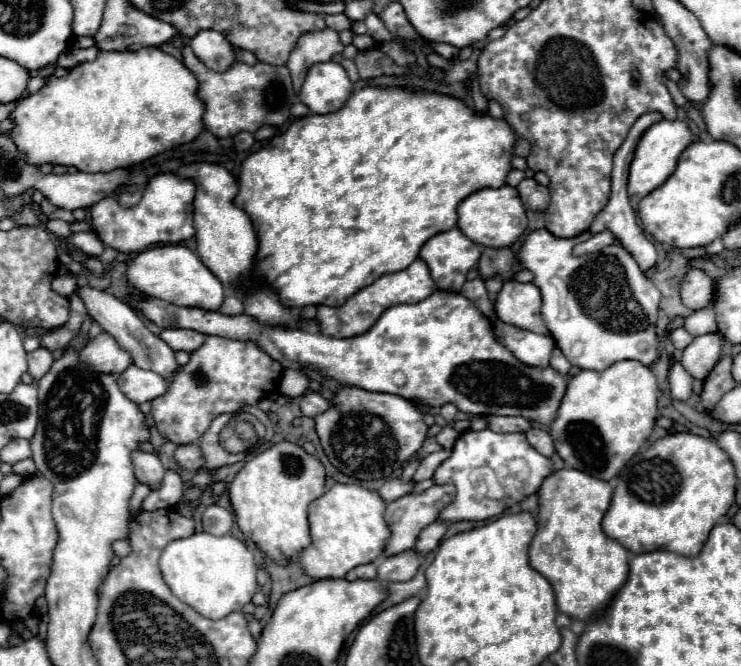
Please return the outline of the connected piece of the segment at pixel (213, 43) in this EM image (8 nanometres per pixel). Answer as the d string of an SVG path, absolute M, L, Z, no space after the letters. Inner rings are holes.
M199 31L193 39L189 39L189 43L197 59L201 59L201 63L205 63L213 71L225 71L231 63L235 63L235 47L219 31Z

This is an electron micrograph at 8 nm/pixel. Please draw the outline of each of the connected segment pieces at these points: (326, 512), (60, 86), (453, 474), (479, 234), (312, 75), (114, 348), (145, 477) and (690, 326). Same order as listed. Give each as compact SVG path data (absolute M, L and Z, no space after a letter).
M333 485L325 495L309 505L309 523L313 543L301 551L299 563L305 573L313 579L345 577L357 565L373 563L385 551L385 543L391 535L383 515L385 501L379 493L369 491L361 485Z
M145 47L139 51L101 51L95 61L73 67L67 77L49 77L43 89L21 99L11 113L11 119L15 121L11 139L27 155L27 163L37 167L53 163L77 167L87 173L137 167L175 145L193 141L203 131L205 105L195 91L195 75L159 47Z
M491 429L463 431L451 451L451 457L445 459L433 475L435 483L453 483L457 489L455 503L447 505L439 519L483 521L489 517L499 517L505 509L535 493L543 479L547 479L551 473L551 459L535 451L527 443L525 433L495 433Z
M503 185L499 189L475 191L473 195L469 195L467 199L463 199L459 203L457 213L459 213L457 227L469 239L473 239L473 243L479 243L485 247L509 247L527 229L527 215L525 215L523 201L521 201L517 189L509 187L509 185Z
M315 63L309 67L305 83L299 91L301 103L309 107L311 113L333 113L339 111L351 95L351 81L345 69L335 63Z
M105 331L87 341L87 345L81 351L81 361L89 363L101 373L113 375L123 373L133 363L131 355L125 349L121 349L119 343Z
M135 451L131 457L133 457L137 481L145 483L149 489L159 489L165 475L165 467L159 461L159 457L145 451Z
M713 297L705 308L695 311L695 313L692 313L685 319L684 328L687 329L693 337L717 332L714 311L715 302L716 299Z

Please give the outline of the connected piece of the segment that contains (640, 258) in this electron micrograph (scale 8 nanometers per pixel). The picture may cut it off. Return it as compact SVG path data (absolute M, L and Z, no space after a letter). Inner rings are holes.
M651 111L651 113L641 115L641 117L633 123L633 127L631 127L627 139L623 141L623 145L615 151L615 155L613 155L613 173L611 173L611 199L609 199L607 207L595 217L595 221L593 221L591 229L589 229L591 233L601 233L601 231L609 229L609 231L619 239L619 243L635 257L635 261L639 263L639 267L641 267L643 271L647 271L647 269L651 269L651 267L655 265L655 261L657 261L657 249L655 249L653 243L641 233L641 229L639 229L639 225L637 225L635 211L633 211L631 205L629 205L627 177L629 177L629 165L631 165L631 161L633 161L633 153L635 153L635 147L637 147L641 135L643 135L653 123L657 123L659 119L663 119L663 117L661 117L661 113L657 113L657 111Z

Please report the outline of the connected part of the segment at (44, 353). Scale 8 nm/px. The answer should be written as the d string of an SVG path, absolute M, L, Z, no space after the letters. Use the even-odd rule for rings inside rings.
M39 347L27 355L27 361L29 361L29 373L33 375L33 379L41 379L53 365L53 353L45 347Z

